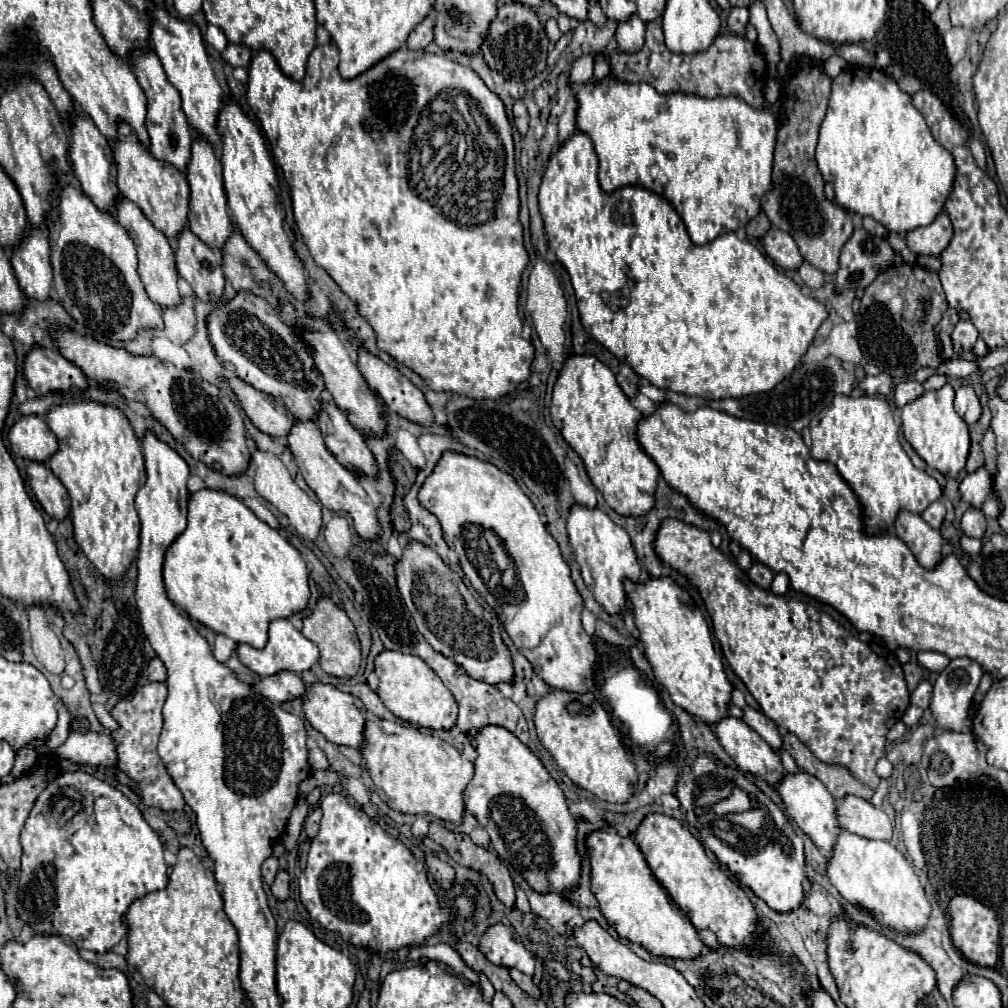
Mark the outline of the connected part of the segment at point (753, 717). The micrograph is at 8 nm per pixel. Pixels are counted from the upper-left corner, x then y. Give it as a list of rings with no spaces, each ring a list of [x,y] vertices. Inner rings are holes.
[[[747,706],[743,710],[743,722],[747,726],[751,726],[773,750],[783,750],[783,736],[779,734],[779,728],[777,728],[777,724],[773,720],[765,718],[761,712]]]

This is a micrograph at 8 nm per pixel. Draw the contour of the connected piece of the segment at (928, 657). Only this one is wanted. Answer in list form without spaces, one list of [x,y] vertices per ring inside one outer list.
[[[919,652],[917,654],[917,662],[927,668],[929,672],[941,672],[947,668],[947,664],[951,662],[945,654],[939,654],[939,652]]]

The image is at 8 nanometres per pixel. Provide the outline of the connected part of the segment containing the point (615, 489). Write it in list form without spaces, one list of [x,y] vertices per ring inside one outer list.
[[[569,356],[565,360],[553,390],[553,424],[583,460],[593,486],[621,516],[643,516],[655,504],[659,468],[637,442],[635,430],[641,416],[617,386],[613,372],[597,358]]]

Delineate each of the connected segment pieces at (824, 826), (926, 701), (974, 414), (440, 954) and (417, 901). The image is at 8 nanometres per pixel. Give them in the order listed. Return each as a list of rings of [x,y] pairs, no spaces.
[[[799,772],[799,774],[785,774],[785,778],[779,782],[777,792],[783,798],[787,814],[797,822],[797,826],[813,840],[813,844],[827,854],[833,852],[833,844],[837,842],[837,832],[841,832],[841,824],[837,820],[837,802],[829,794],[829,790],[813,776]]]
[[[921,680],[921,684],[911,692],[911,704],[927,710],[931,704],[931,690],[933,686],[927,680]]]
[[[961,386],[961,388],[957,390],[955,410],[957,410],[957,414],[959,414],[969,426],[973,426],[973,424],[981,418],[981,404],[979,404],[979,398],[977,398],[977,394],[973,392],[971,386]]]
[[[437,944],[437,946],[421,946],[413,947],[409,953],[409,960],[418,961],[422,956],[427,956],[429,960],[437,960],[447,964],[449,968],[453,968],[457,974],[465,976],[469,982],[479,984],[479,978],[473,970],[469,970],[465,966],[465,962],[461,960],[461,956],[449,946],[449,944]]]
[[[337,792],[327,794],[319,806],[323,810],[321,828],[311,840],[307,868],[299,876],[299,896],[309,916],[323,928],[341,934],[353,946],[387,952],[421,944],[449,920],[453,910],[463,918],[471,916],[473,886],[467,886],[465,896],[447,908],[439,908],[425,866],[361,808],[351,806]]]

